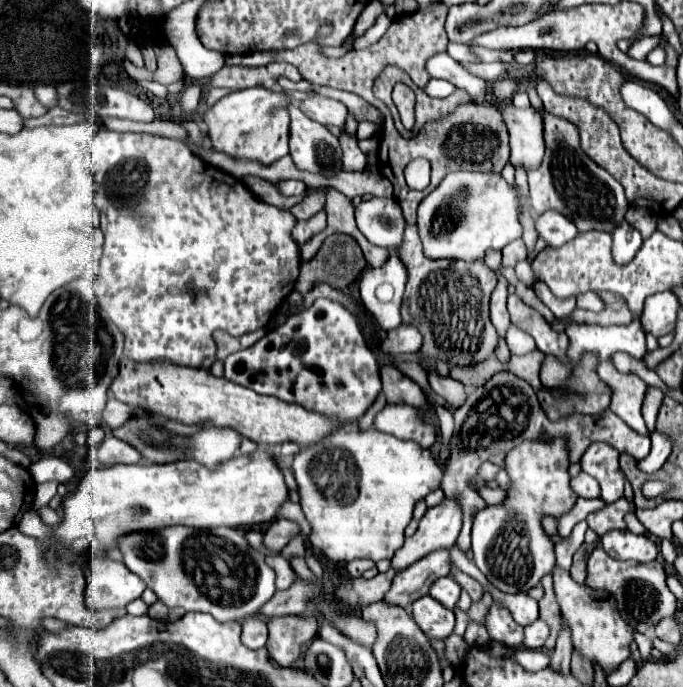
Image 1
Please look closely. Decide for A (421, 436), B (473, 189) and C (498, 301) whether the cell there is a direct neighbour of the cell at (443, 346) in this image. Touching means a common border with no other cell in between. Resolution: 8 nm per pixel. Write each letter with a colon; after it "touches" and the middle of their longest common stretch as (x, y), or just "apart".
A: apart
B: touches (440, 258)
C: touches (496, 282)

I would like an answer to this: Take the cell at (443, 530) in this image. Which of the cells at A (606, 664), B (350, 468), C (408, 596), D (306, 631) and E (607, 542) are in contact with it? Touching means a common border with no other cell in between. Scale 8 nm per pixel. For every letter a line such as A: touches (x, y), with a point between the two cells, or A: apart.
A: apart
B: touches (399, 548)
C: touches (421, 558)
D: apart
E: apart

